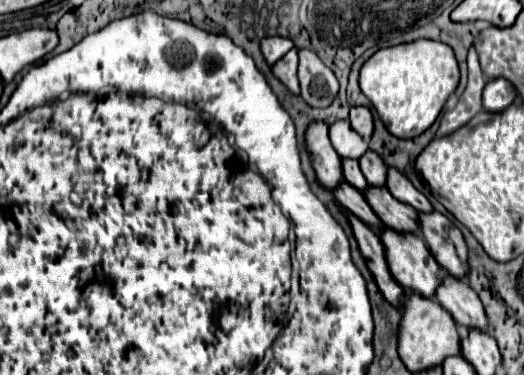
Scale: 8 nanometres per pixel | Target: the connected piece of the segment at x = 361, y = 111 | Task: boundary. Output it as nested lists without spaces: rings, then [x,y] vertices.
[[[352,106],[350,108],[350,124],[360,136],[364,136],[364,138],[372,136],[372,128],[374,126],[372,126],[372,114],[370,114],[368,108]]]

